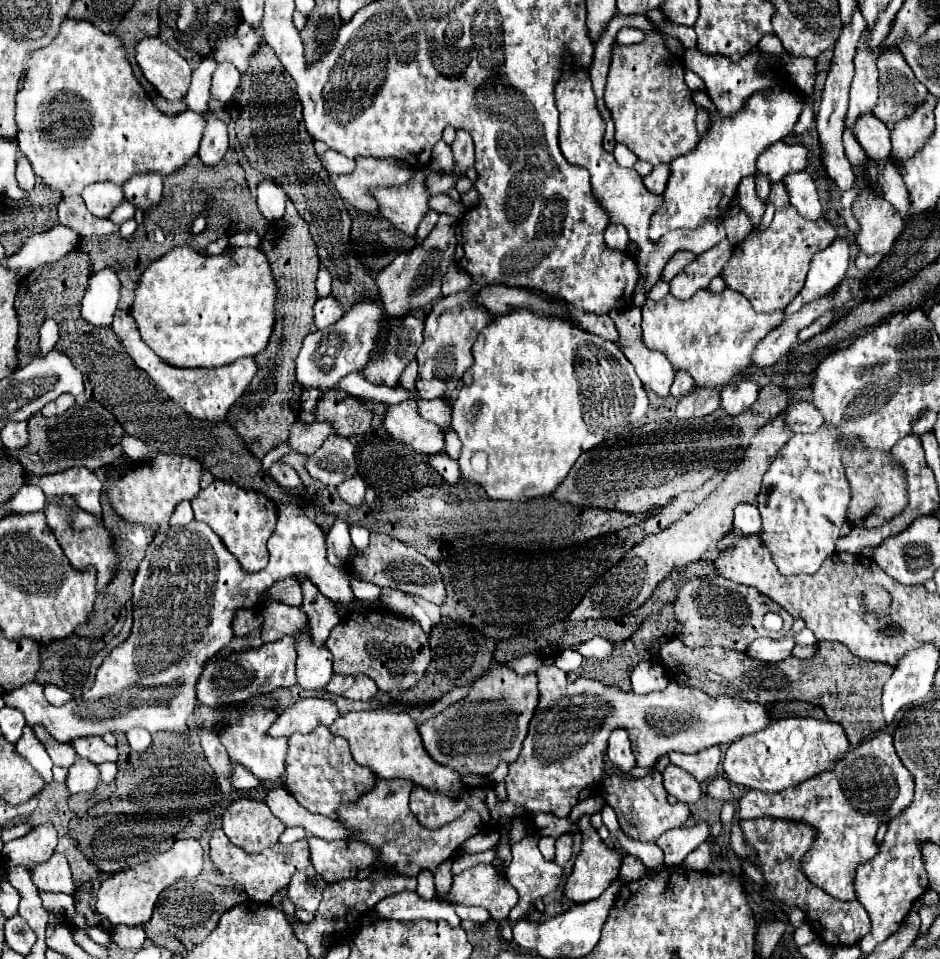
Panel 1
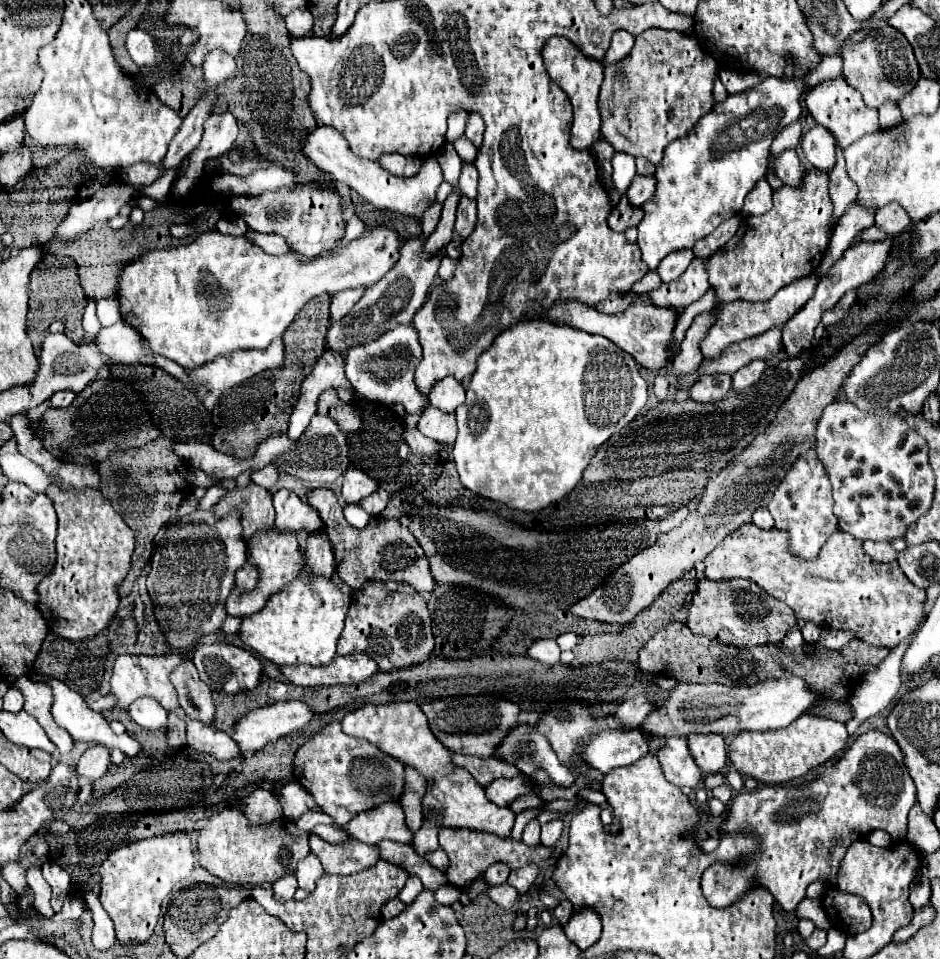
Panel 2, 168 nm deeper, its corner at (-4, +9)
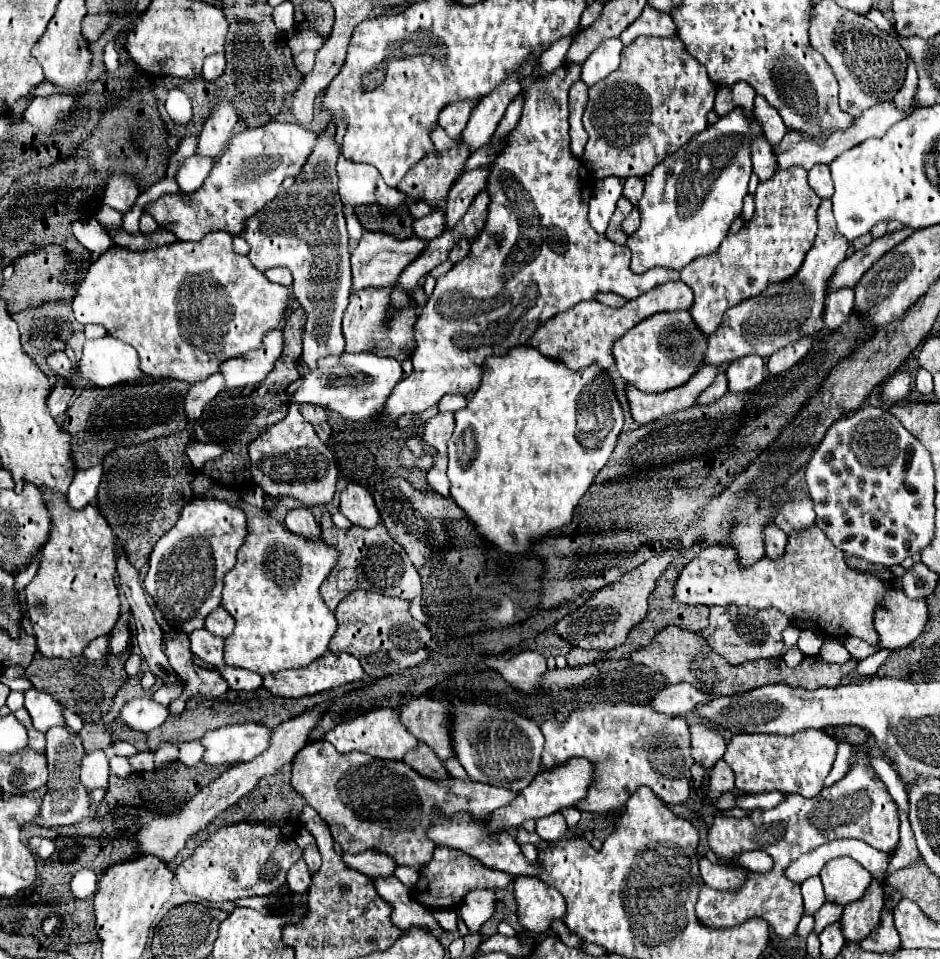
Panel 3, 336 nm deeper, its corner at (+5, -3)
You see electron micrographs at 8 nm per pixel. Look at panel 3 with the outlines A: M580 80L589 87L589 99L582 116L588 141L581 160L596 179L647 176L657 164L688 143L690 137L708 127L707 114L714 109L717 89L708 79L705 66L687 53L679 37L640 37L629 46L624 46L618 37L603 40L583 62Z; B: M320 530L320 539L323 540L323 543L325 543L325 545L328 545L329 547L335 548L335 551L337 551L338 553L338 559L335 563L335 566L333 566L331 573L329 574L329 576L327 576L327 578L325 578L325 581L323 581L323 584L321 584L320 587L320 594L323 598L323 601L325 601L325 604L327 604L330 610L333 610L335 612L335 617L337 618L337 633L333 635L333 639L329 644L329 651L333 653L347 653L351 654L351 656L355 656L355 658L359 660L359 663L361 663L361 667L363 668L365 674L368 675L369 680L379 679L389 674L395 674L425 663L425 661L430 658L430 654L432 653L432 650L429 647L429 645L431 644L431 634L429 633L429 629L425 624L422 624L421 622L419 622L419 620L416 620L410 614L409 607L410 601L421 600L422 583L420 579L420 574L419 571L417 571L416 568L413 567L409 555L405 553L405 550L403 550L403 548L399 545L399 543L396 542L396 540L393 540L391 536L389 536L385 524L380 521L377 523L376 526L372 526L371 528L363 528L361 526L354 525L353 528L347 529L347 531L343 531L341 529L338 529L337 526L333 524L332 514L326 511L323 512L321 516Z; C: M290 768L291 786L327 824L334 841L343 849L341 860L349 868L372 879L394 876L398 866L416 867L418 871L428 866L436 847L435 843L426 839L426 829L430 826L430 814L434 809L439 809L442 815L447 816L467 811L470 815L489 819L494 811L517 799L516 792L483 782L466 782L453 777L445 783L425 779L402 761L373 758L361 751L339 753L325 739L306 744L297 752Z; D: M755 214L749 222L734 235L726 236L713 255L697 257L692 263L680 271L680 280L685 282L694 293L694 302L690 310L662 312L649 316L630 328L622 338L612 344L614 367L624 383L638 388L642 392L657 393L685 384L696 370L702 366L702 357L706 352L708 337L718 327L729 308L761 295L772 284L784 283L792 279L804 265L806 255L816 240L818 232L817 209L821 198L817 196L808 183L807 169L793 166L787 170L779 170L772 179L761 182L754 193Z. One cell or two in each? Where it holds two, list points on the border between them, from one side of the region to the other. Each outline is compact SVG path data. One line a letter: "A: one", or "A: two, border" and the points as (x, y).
A: two, border (624, 46), (619, 54), (619, 65), (609, 75), (599, 79), (589, 87)
B: two, border (409, 601), (387, 595), (383, 592), (358, 588), (351, 591), (336, 606), (334, 611)
C: two, border (343, 852), (356, 854), (364, 849), (374, 848), (387, 853), (397, 866)
D: two, border (688, 311), (693, 324), (707, 337)

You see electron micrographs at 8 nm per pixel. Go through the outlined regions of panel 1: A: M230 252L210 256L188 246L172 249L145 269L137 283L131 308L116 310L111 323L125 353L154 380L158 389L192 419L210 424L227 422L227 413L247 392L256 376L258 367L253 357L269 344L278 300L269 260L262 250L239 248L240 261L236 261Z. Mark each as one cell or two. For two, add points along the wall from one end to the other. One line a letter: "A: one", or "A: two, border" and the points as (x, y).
A: two, border (129, 309), (141, 338), (163, 360), (176, 367), (212, 368), (242, 356), (252, 358)

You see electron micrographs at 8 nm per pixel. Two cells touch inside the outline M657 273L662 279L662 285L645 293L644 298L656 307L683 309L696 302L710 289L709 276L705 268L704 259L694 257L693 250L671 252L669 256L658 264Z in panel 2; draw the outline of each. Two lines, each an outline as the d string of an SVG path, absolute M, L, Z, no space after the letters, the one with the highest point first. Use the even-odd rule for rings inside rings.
M681 250L671 252L669 256L661 260L658 264L657 273L660 275L663 283L673 282L688 268L688 265L694 260L693 250Z
M694 257L688 268L673 282L662 283L645 293L644 298L656 307L683 309L696 302L710 289L704 259Z

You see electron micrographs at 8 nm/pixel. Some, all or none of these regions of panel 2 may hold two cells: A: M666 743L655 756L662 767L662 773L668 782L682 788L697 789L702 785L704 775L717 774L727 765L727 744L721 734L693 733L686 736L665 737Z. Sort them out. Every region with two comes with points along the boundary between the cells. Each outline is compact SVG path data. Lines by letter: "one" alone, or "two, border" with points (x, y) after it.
A: two, border (687, 737), (686, 743), (689, 747), (690, 755), (704, 774)

